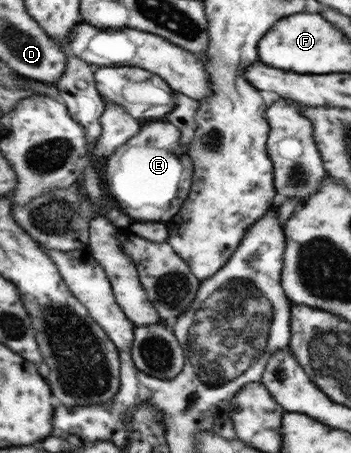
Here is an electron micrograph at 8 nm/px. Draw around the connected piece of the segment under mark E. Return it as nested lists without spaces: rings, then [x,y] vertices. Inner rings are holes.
[[[145,122],[138,134],[111,155],[111,164],[107,164],[107,184],[104,184],[102,162],[99,176],[102,188],[114,204],[119,204],[119,210],[127,214],[121,216],[121,220],[166,224],[177,214],[181,202],[189,194],[192,175],[191,159],[180,144],[180,137],[178,128],[169,122]]]

